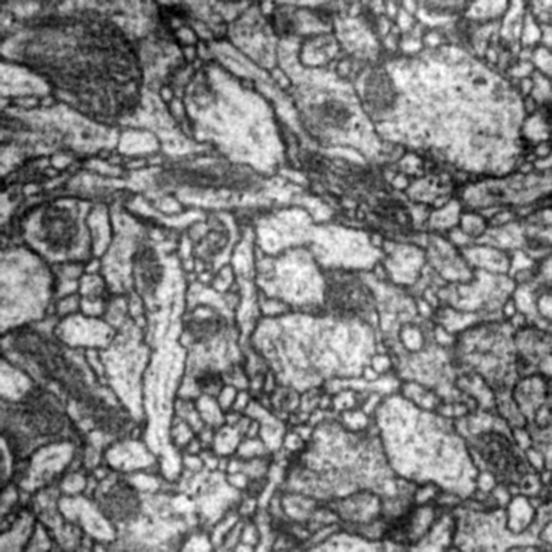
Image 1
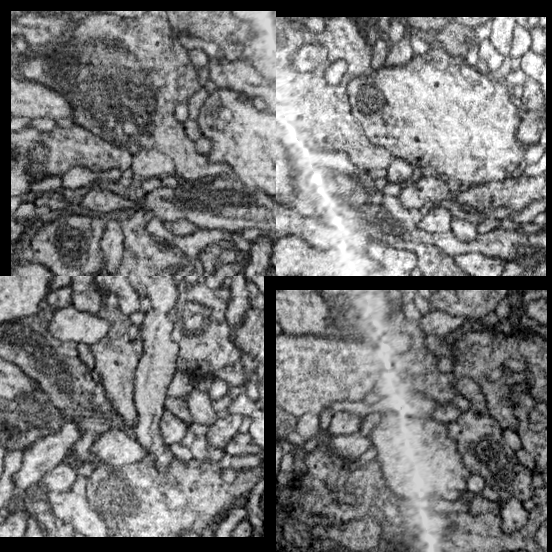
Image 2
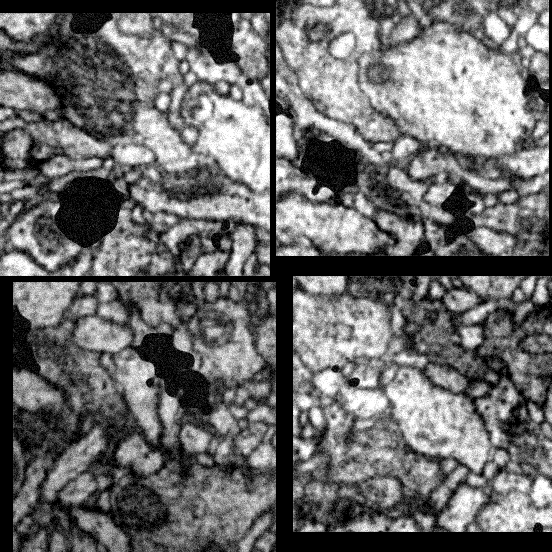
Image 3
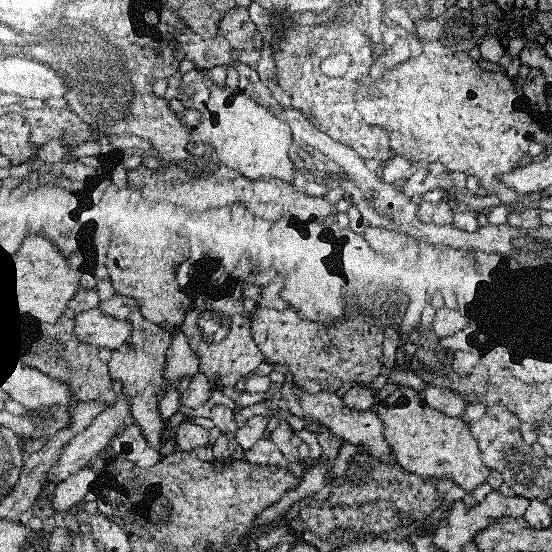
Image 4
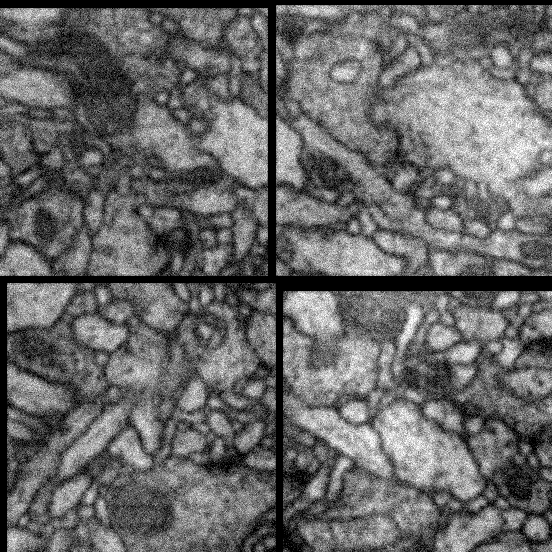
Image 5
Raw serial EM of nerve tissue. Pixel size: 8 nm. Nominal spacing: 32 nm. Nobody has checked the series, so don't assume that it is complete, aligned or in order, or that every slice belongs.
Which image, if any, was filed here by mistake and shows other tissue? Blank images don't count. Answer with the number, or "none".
none

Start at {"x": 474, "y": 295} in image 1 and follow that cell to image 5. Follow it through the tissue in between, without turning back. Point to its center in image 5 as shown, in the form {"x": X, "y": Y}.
{"x": 473, "y": 325}

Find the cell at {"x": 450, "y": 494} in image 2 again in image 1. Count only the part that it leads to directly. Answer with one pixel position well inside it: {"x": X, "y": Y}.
{"x": 422, "y": 447}

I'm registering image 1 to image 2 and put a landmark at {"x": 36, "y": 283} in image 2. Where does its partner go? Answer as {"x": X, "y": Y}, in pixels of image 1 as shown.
{"x": 45, "y": 288}

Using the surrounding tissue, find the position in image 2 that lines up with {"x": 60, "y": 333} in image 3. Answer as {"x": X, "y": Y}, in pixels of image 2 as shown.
{"x": 39, "y": 322}

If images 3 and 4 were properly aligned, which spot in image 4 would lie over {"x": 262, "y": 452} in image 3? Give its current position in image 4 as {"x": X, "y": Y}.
{"x": 260, "y": 448}

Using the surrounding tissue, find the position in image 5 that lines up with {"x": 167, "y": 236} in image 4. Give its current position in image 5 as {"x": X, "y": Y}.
{"x": 148, "y": 247}

